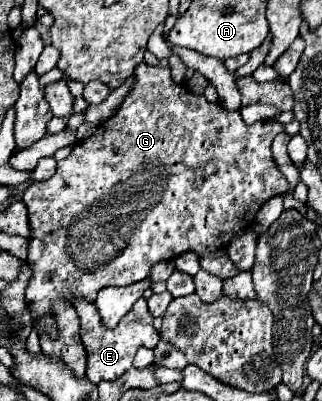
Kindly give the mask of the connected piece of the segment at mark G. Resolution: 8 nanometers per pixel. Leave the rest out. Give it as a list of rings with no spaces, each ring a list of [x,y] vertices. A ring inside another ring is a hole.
[[[143,63],[135,75],[137,81],[117,113],[99,125],[89,139],[79,141],[71,155],[57,163],[53,177],[31,183],[23,193],[31,225],[27,263],[33,271],[25,293],[27,309],[33,317],[33,329],[53,339],[59,337],[51,315],[53,301],[93,301],[103,287],[123,287],[149,277],[149,269],[159,261],[173,261],[185,251],[201,257],[209,249],[225,247],[235,235],[251,229],[259,207],[269,197],[289,189],[271,157],[271,143],[283,125],[275,121],[245,125],[239,111],[227,111],[219,103],[209,103],[203,95],[193,95],[173,83],[169,67]]]

